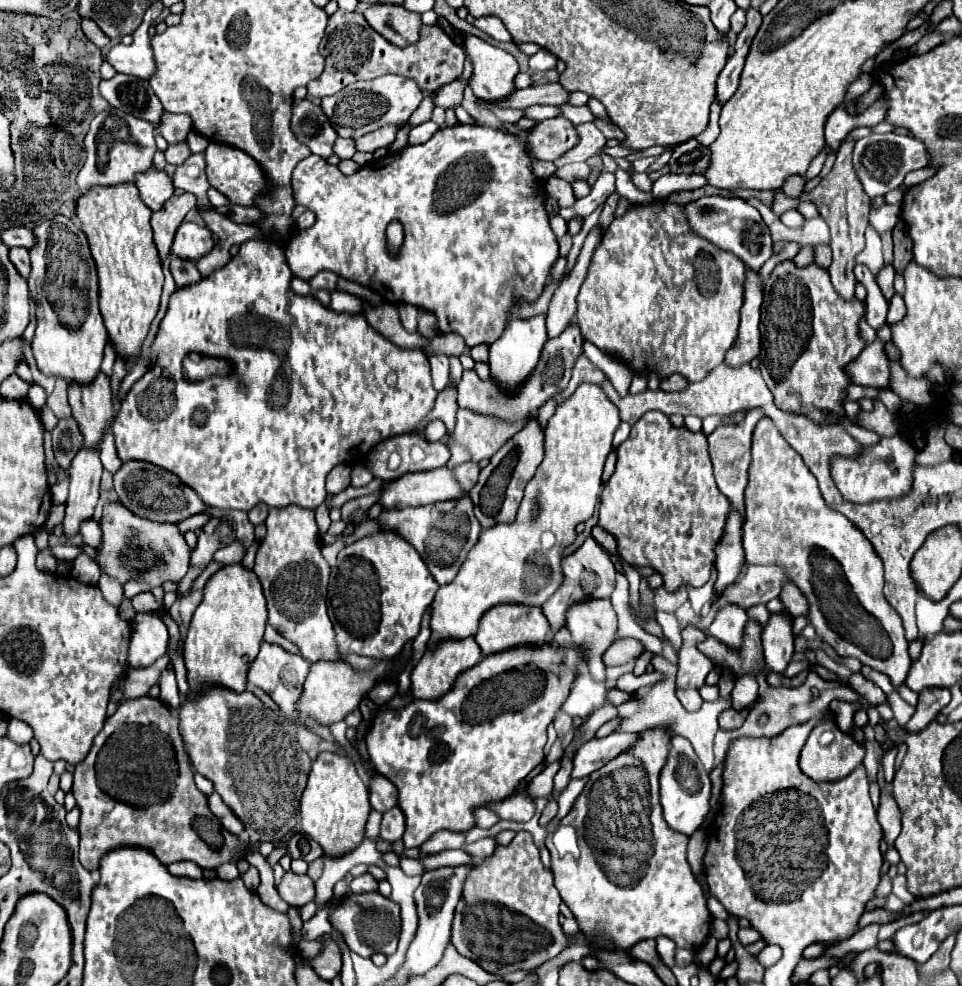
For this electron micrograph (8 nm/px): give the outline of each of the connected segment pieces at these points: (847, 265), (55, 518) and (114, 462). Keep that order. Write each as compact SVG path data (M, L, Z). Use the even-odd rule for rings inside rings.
M843 142L835 160L833 170L819 182L817 188L813 188L811 192L803 192L799 196L801 202L813 202L817 208L821 208L821 216L823 220L829 224L831 228L831 250L833 250L833 264L829 266L829 274L831 274L831 284L835 288L835 292L845 298L845 300L853 300L855 298L855 254L863 250L865 240L865 228L869 224L869 212L871 212L871 200L865 194L861 182L857 182L857 174L853 174L853 166L851 166L851 150L853 150L855 142Z
M63 504L52 505L49 512L49 518L47 518L47 522L45 522L41 529L47 530L47 532L51 532L55 524L62 522L63 516L65 516L65 506L63 506Z
M105 428L99 446L101 446L101 462L103 462L103 468L109 470L111 474L115 474L119 470L119 466L121 466L121 460L117 458L117 450L115 450L114 436L111 428Z

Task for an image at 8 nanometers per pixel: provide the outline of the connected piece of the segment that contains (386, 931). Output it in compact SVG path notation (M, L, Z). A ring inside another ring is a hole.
M379 892L369 894L349 894L347 902L343 902L339 908L335 908L329 916L333 928L343 932L345 942L349 950L357 952L363 958L371 958L375 952L387 954L397 950L399 934L401 934L401 916L399 906L391 898L381 896Z

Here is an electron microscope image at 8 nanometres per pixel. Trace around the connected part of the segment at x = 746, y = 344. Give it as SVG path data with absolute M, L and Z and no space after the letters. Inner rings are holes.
M749 270L745 280L745 304L741 308L741 324L739 324L739 336L735 344L729 348L725 356L725 364L729 366L743 366L751 362L761 352L761 334L759 334L759 322L761 322L761 302L763 302L763 288L757 272Z

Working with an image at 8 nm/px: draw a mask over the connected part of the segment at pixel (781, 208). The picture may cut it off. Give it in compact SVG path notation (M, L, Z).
M777 192L777 198L775 198L775 202L773 202L771 208L773 208L777 214L783 214L783 212L793 210L793 208L797 208L797 206L799 206L799 200L789 198L789 196L783 196L781 192Z

